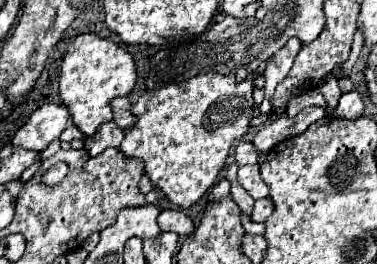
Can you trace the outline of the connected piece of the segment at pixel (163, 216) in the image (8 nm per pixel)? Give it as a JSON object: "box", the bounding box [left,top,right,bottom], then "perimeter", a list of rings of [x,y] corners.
{"box":[158,210,194,236],"perimeter":[[[162,210],[158,216],[158,226],[162,232],[176,232],[180,236],[188,236],[194,230],[192,220],[180,210]]]}

